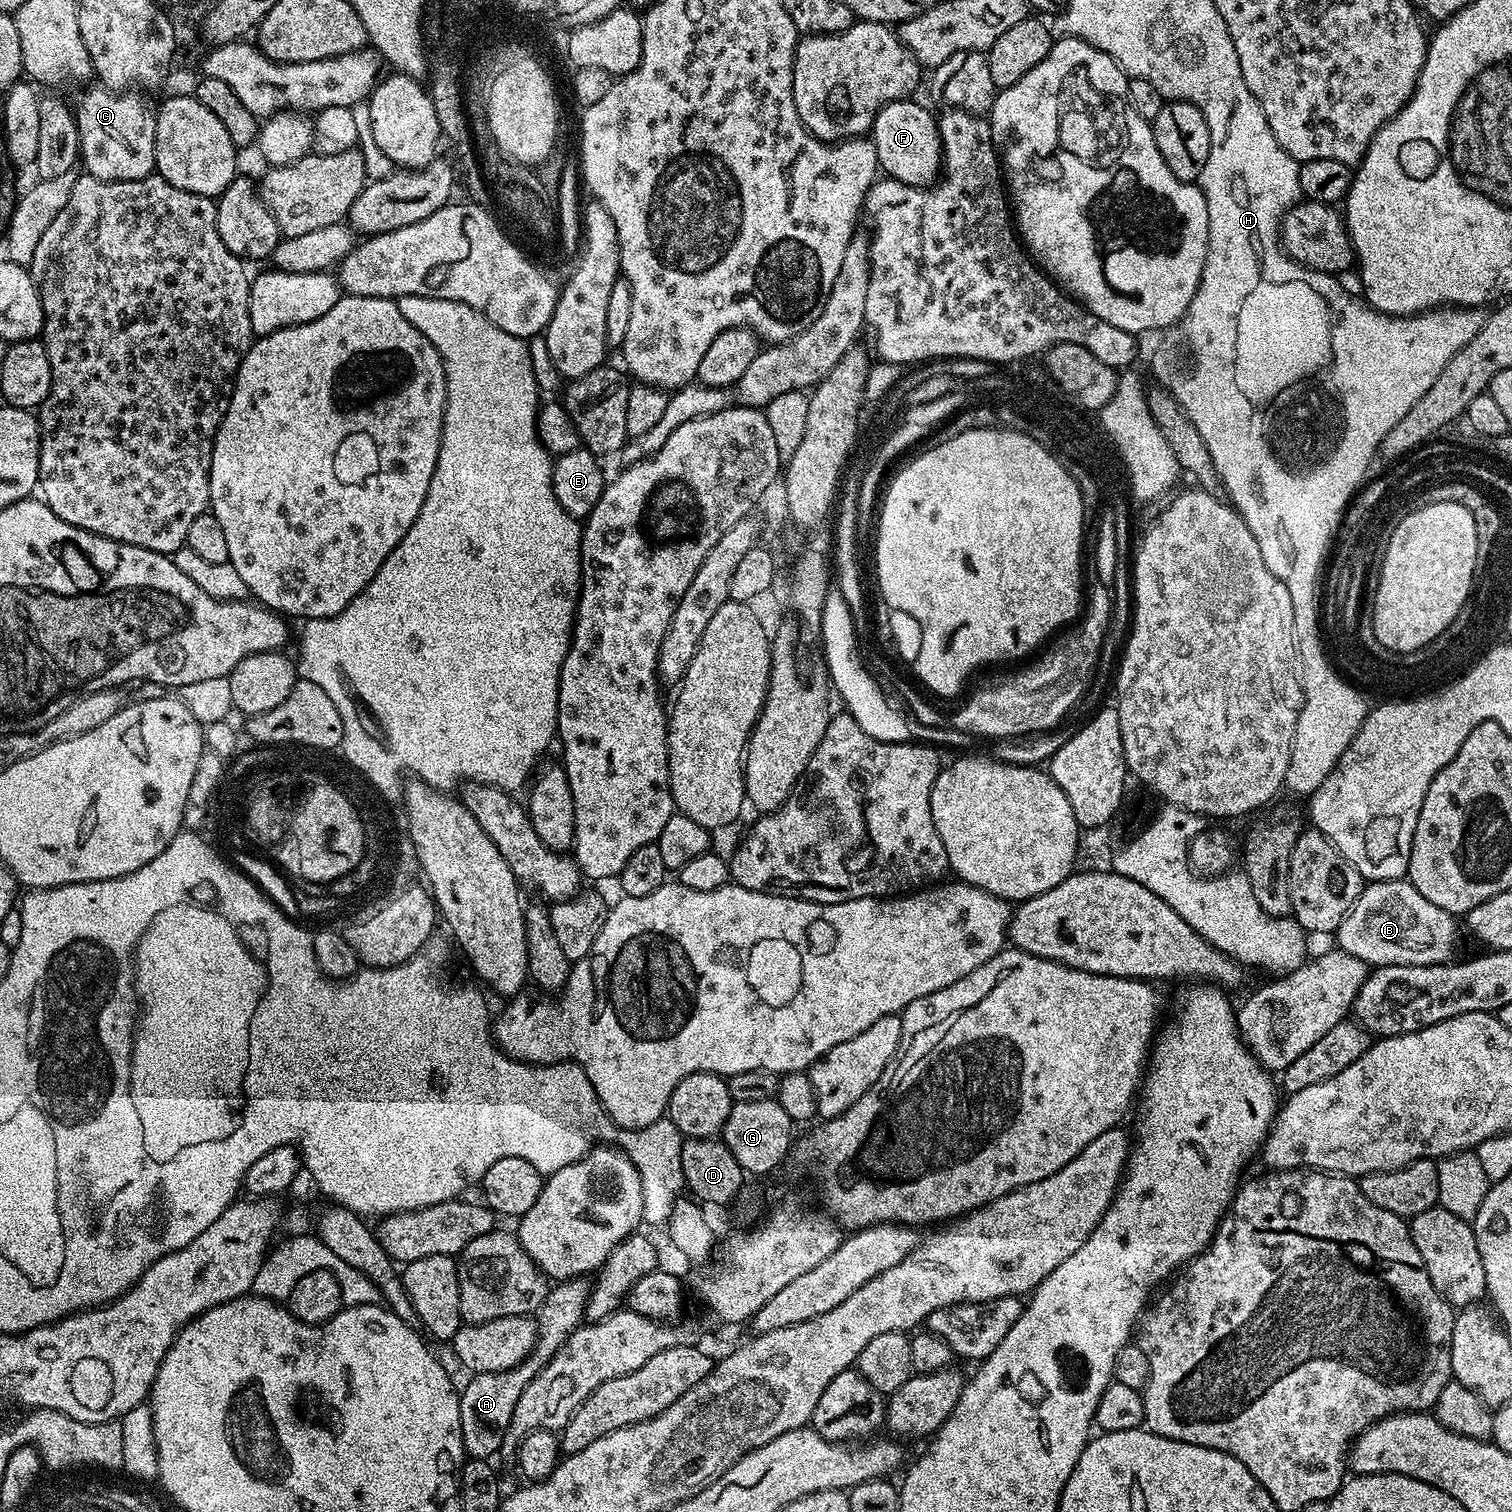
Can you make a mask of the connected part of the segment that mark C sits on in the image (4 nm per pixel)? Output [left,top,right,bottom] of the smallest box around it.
[74,86,156,180]

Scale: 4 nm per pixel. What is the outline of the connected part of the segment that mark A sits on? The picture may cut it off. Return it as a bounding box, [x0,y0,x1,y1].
[460,1278,590,1461]

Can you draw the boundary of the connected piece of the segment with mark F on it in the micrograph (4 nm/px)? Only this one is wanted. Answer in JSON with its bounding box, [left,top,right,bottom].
[870,98,944,188]

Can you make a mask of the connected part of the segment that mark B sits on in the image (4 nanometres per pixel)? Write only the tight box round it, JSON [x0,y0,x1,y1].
[1334,878,1458,967]

